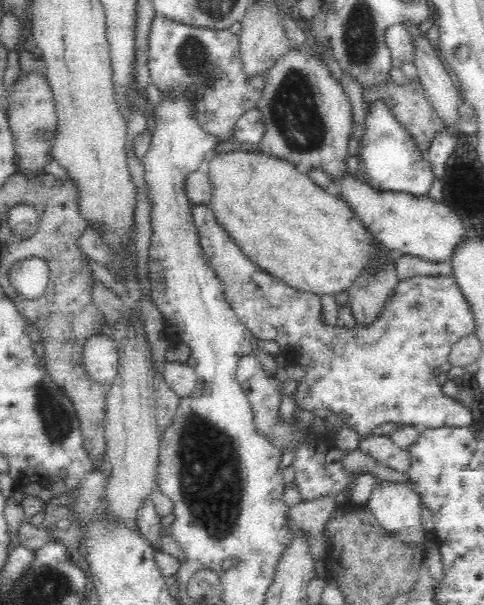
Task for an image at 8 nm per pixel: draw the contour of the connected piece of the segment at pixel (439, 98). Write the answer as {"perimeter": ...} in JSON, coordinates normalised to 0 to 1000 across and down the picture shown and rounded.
{"perimeter":[[[851,31],[829,36],[841,50],[851,71],[853,106],[860,109],[864,126],[880,157],[893,164],[897,180],[921,200],[921,212],[946,205],[946,167],[950,154],[926,111],[901,91],[897,76],[888,71],[880,53],[868,50],[868,41]]]}

